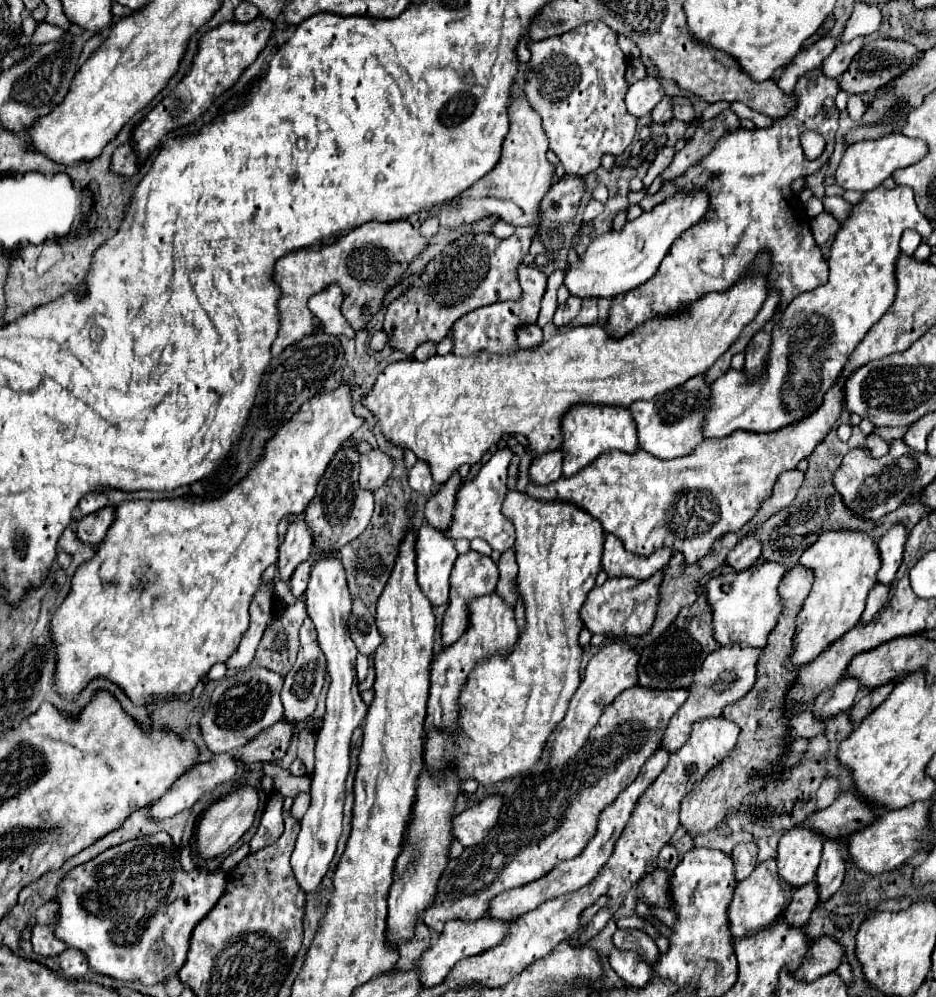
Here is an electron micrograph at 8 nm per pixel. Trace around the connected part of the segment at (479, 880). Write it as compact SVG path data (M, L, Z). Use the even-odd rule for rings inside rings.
M637 685L637 687L633 687L633 689L623 691L623 693L613 701L613 705L607 707L607 709L603 711L603 715L601 715L597 727L591 731L591 739L585 743L585 747L577 753L577 757L575 757L571 763L567 763L563 769L545 771L541 777L539 777L539 775L527 777L527 779L517 787L517 791L503 803L499 821L497 821L497 825L491 829L491 833L487 835L487 839L483 841L483 845L479 843L479 845L475 845L475 847L465 847L465 851L463 851L457 859L451 859L451 861L449 861L447 869L443 871L443 875L441 875L441 879L439 879L439 887L437 887L439 893L437 893L437 899L435 899L435 903L423 913L425 925L441 933L443 927L445 927L445 923L451 921L451 919L467 919L467 921L469 921L469 919L479 919L479 917L483 917L483 915L489 911L491 899L493 899L495 895L499 895L499 893L503 893L503 891L507 891L507 889L513 889L513 887L527 885L527 883L531 883L531 881L535 881L535 879L547 875L559 861L563 861L563 859L573 859L575 855L579 855L579 853L583 851L583 847L587 847L587 843L595 837L597 821L599 821L601 811L603 811L607 805L611 805L611 803L615 801L615 797L617 797L625 787L631 785L631 781L635 781L635 777L637 777L639 769L643 767L643 763L651 757L651 753L653 753L655 749L659 749L659 739L663 737L663 731L665 731L665 727L667 727L671 715L675 715L675 711L679 711L679 707L681 707L685 701L687 701L687 689L663 689L663 691L661 691L661 689L645 689L645 687L639 687L639 685Z

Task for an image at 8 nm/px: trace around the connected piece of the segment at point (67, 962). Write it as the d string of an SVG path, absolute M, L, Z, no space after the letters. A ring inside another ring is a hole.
M67 949L63 951L63 955L59 955L59 967L69 981L75 981L77 977L83 977L89 971L87 957L75 949Z

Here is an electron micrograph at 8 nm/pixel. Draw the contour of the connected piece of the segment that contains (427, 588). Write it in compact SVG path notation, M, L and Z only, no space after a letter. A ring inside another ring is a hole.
M423 523L417 533L417 581L433 605L449 603L449 573L457 559L453 541Z

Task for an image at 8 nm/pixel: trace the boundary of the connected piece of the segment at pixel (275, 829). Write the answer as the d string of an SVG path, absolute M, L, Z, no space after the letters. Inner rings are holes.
M273 793L267 807L265 807L265 811L263 811L257 833L253 835L253 843L249 843L251 851L259 851L259 849L275 843L281 837L281 833L283 833L281 809L283 809L283 795Z

